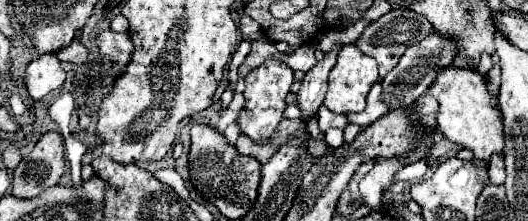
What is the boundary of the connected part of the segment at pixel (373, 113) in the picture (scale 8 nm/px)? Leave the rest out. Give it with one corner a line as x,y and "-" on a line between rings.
379,80
379,82
371,88
371,92
369,92
367,108
365,108
363,112
359,112
359,114
349,114
349,116
347,116
349,122
351,122
351,124
357,124
357,126
361,126
361,128
367,128
367,126
371,126
375,120
383,118
383,116
389,112
389,106
385,106
385,102
381,100
381,96
383,96
383,90
381,90
381,80

